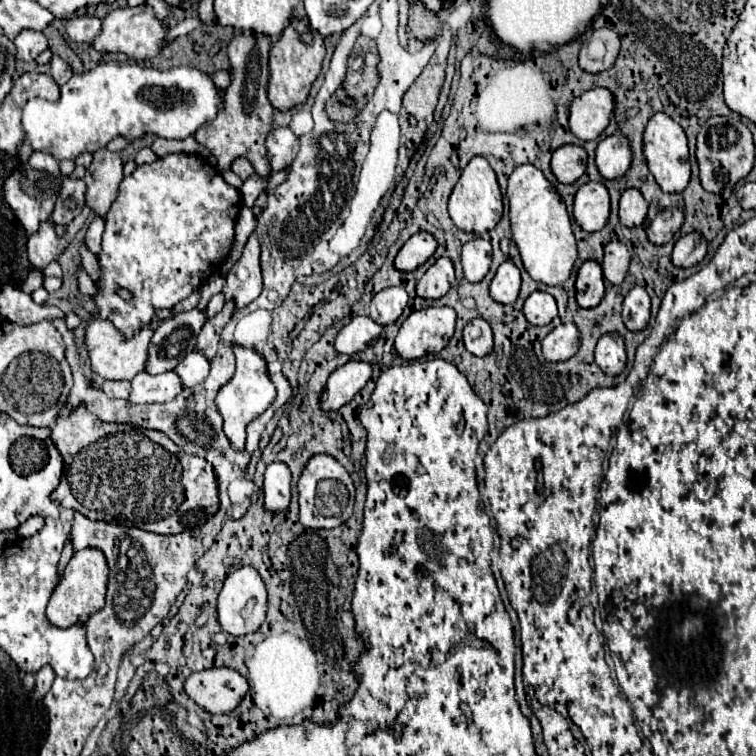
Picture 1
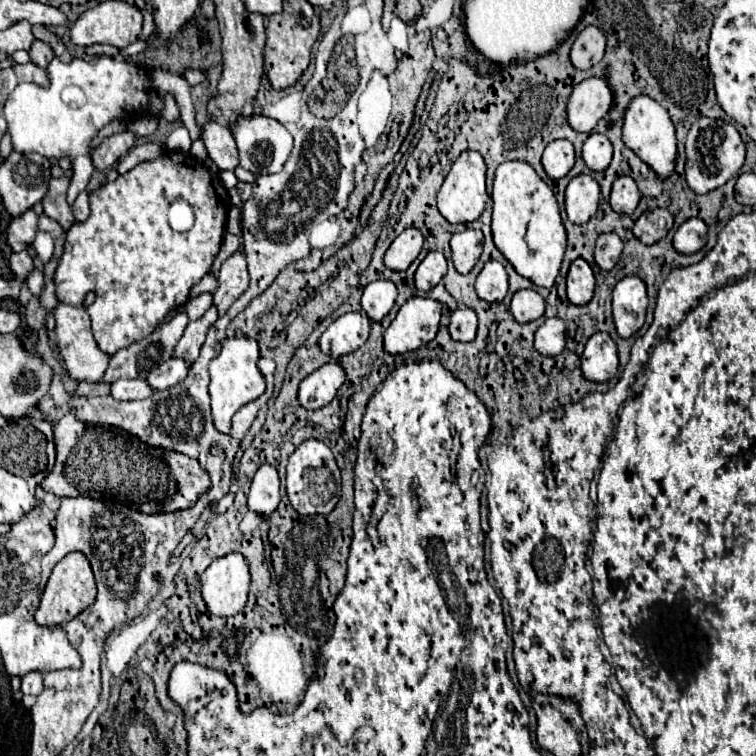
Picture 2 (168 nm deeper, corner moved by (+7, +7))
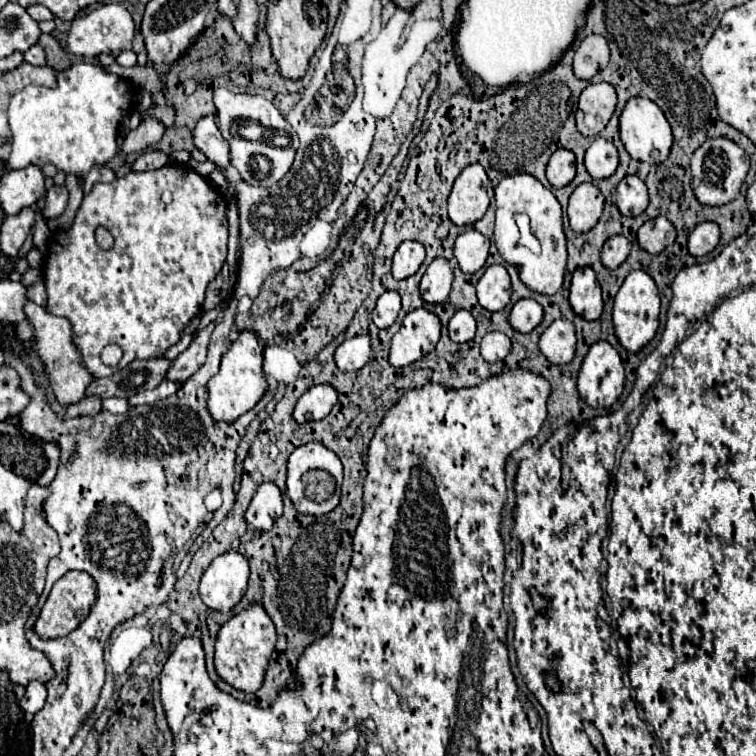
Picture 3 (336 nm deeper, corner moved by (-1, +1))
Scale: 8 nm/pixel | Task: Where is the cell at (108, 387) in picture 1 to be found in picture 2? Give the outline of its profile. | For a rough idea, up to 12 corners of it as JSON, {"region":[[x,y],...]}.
{"region":[[80,382],[78,396],[108,396],[106,382]]}

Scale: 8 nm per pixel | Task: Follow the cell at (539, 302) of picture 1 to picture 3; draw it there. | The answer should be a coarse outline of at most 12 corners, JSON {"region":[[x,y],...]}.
{"region":[[524,298],[512,306],[508,322],[526,334],[542,322],[544,310]]}

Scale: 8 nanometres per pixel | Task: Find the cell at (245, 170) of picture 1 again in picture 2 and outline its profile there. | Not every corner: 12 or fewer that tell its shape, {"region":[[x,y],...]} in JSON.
{"region":[[208,122],[202,130],[208,156],[220,170],[238,166],[232,132]]}

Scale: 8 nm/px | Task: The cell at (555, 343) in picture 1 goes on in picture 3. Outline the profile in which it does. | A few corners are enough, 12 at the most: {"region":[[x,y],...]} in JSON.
{"region":[[554,320],[540,336],[552,364],[568,364],[576,352],[574,324]]}

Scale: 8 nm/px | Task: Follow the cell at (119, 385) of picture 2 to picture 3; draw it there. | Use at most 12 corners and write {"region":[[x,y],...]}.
{"region":[[108,398],[102,410],[126,414],[128,402],[124,398]]}

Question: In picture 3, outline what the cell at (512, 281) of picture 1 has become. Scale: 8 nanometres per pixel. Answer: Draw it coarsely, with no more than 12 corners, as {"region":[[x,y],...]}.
{"region":[[488,266],[476,284],[478,302],[490,312],[510,302],[504,266]]}

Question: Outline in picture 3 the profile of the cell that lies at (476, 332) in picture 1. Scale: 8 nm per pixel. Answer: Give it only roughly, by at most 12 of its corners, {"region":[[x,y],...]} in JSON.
{"region":[[456,310],[448,322],[452,342],[470,342],[476,320],[466,310]]}

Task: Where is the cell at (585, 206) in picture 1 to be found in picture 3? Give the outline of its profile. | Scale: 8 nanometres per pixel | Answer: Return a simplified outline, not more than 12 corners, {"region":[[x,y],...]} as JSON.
{"region":[[594,184],[570,194],[568,220],[588,232],[600,220],[604,196]]}

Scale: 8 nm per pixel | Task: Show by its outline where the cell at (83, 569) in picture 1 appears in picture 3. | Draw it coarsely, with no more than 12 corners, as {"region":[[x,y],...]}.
{"region":[[60,578],[34,624],[42,640],[70,634],[90,614],[96,582]]}

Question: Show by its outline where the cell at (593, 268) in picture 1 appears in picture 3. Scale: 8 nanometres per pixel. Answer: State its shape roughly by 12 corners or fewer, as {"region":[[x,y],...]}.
{"region":[[592,268],[572,274],[570,306],[584,320],[602,314],[600,284]]}

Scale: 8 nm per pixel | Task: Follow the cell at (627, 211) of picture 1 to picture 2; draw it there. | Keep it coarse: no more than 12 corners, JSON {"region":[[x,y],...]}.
{"region":[[630,176],[612,184],[610,206],[618,214],[632,214],[640,192]]}

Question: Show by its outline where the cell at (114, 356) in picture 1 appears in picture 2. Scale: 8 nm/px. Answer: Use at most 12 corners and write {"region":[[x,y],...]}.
{"region":[[58,304],[56,338],[68,374],[100,382],[102,352],[84,308]]}

